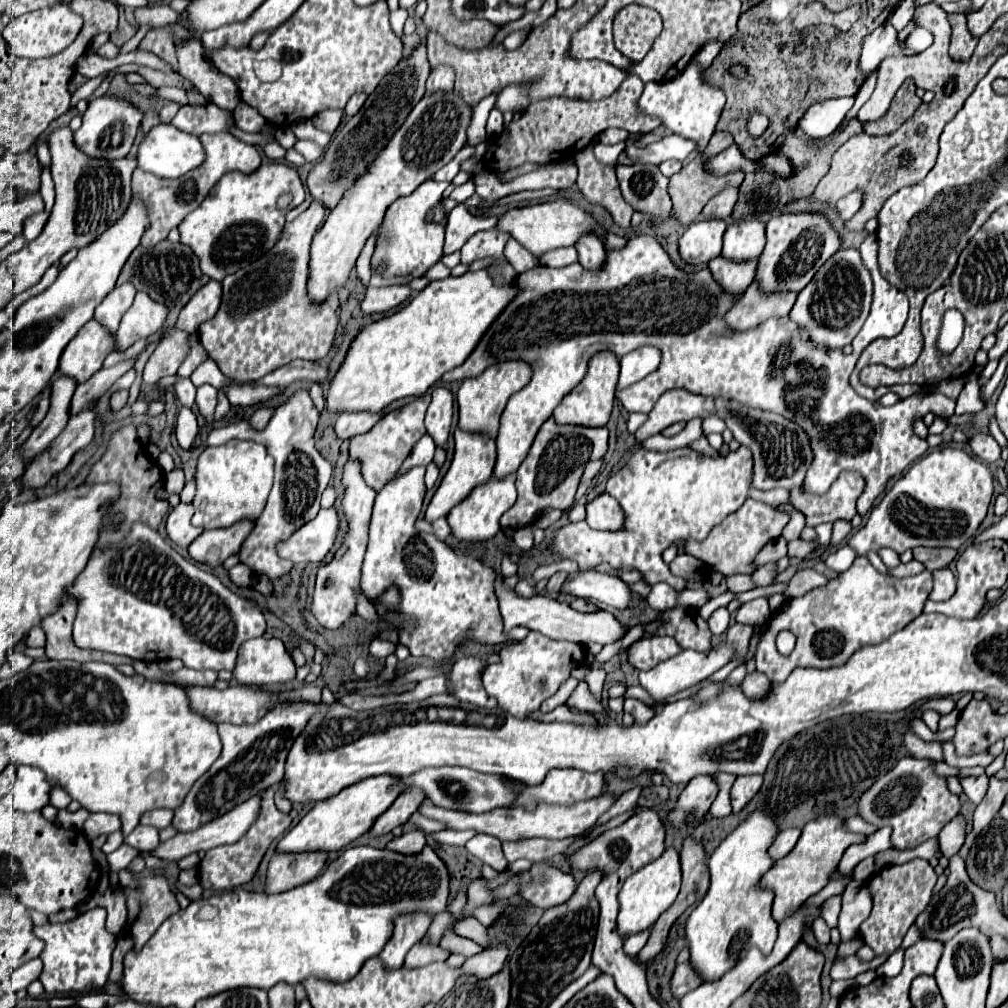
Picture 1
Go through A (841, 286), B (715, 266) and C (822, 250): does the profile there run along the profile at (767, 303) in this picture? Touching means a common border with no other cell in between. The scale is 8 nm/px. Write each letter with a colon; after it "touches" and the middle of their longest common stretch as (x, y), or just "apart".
A: touches (793, 303)
B: touches (748, 286)
C: touches (774, 290)

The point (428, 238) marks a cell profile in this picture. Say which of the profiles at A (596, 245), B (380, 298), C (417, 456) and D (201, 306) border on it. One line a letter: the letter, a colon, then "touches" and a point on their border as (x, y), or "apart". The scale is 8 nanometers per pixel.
A: apart
B: touches (389, 285)
C: apart
D: apart

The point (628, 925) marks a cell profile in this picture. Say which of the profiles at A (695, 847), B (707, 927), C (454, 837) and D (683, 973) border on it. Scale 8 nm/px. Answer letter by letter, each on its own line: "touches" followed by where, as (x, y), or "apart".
A: touches (678, 890)
B: apart
C: apart
D: apart

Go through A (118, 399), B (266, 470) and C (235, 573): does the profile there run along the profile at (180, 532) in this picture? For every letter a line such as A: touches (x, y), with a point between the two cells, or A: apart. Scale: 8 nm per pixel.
A: apart
B: touches (192, 516)
C: apart

